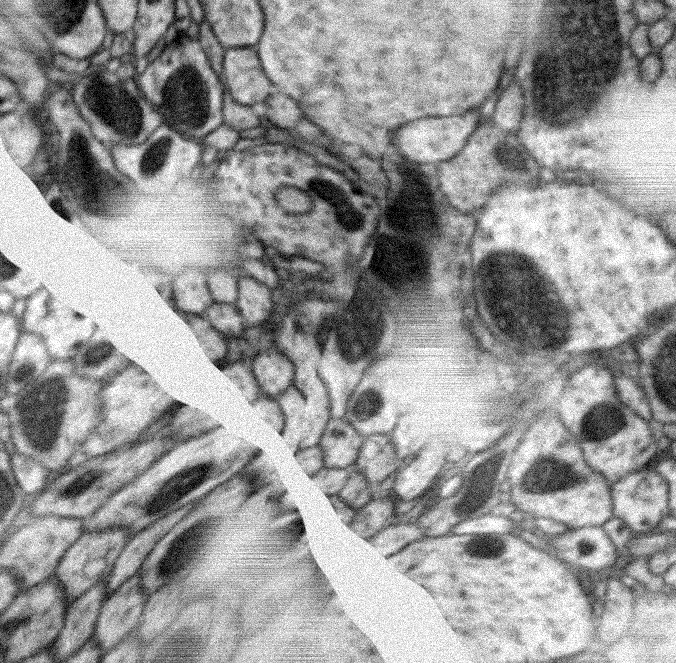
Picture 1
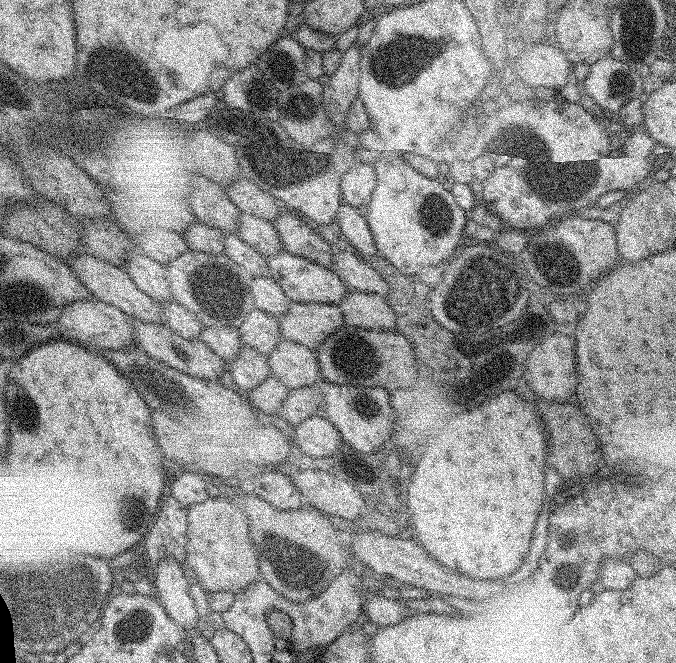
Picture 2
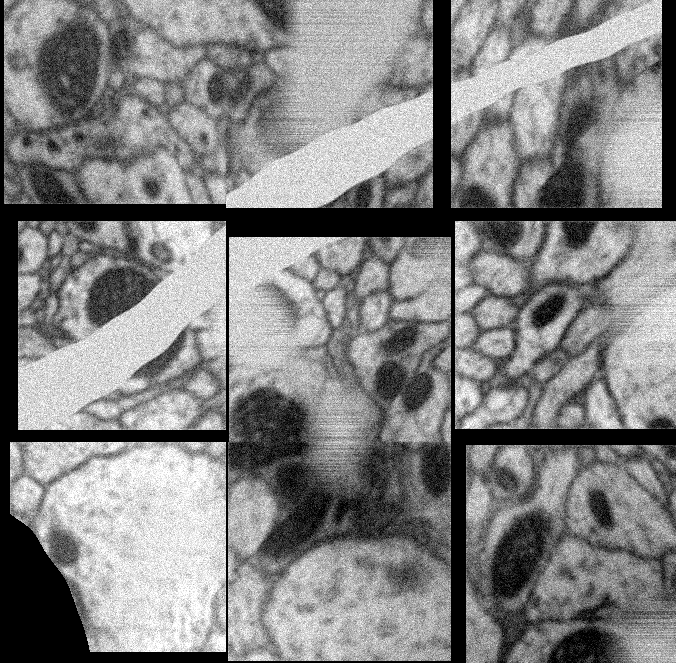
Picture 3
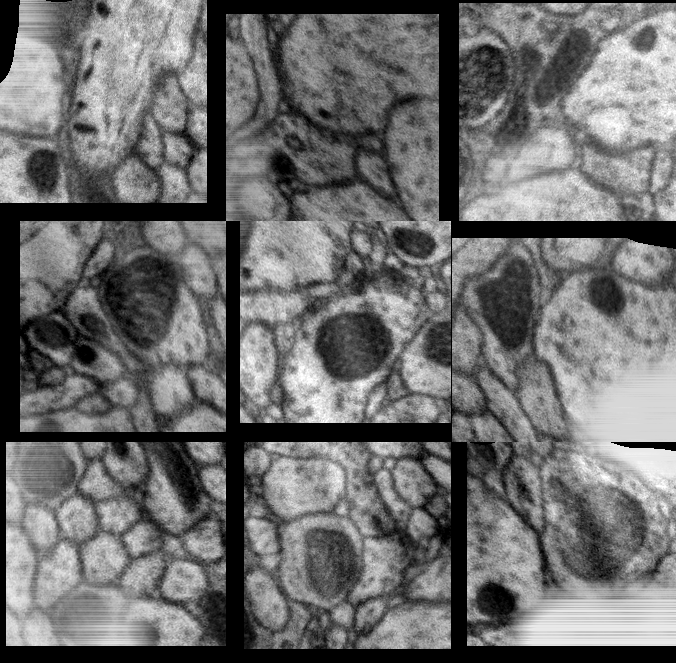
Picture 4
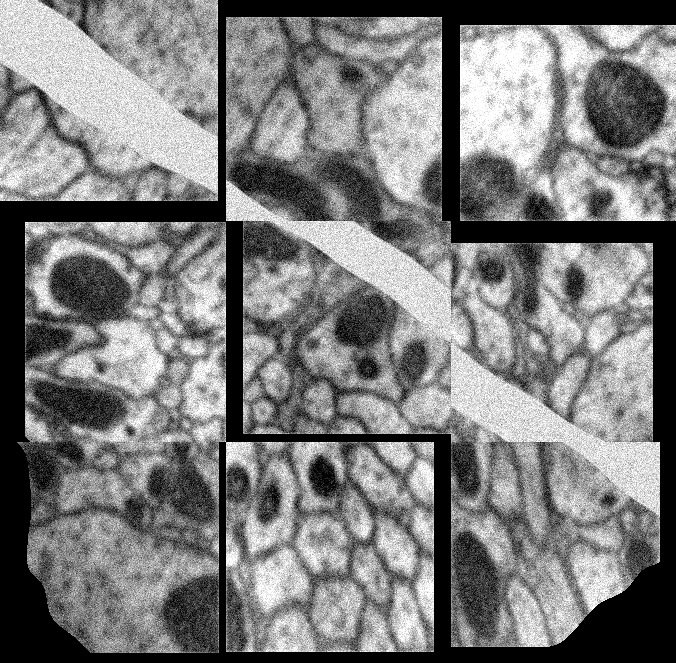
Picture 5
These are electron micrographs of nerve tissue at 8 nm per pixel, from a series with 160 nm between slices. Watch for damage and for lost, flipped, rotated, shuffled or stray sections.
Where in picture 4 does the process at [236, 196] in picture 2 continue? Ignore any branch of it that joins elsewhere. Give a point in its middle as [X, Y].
[202, 276]

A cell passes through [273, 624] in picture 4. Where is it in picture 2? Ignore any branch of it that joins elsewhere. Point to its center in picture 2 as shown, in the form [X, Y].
[330, 495]

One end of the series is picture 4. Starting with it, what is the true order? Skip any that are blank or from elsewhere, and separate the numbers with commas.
4, 2, 3, 5, 1

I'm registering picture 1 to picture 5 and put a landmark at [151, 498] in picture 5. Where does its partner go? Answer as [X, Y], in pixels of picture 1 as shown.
[15, 376]

